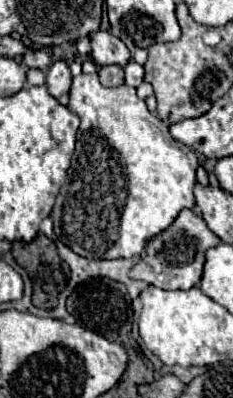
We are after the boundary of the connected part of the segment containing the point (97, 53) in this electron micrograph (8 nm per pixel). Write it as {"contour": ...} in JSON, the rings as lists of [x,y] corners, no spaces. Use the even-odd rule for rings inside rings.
{"contour":[[[95,31],[91,33],[91,57],[99,67],[111,63],[123,67],[131,55],[121,39],[113,37],[107,31]]]}

